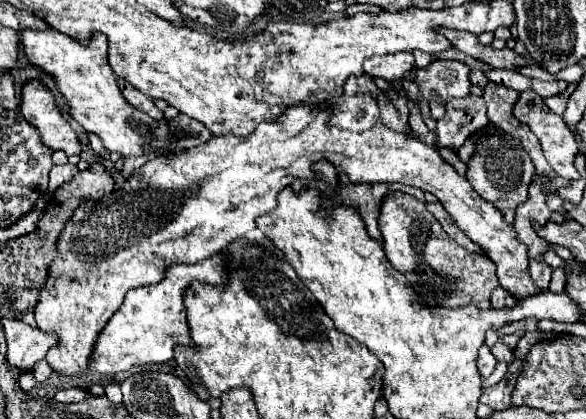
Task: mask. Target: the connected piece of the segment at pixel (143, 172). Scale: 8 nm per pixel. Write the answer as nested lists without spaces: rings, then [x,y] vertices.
[[[434,60],[430,62],[426,68],[420,68],[414,72],[414,78],[412,80],[402,80],[402,88],[396,90],[394,86],[390,86],[388,92],[382,92],[378,86],[374,86],[372,78],[370,76],[360,76],[360,78],[350,78],[346,84],[344,84],[344,94],[340,98],[334,100],[334,104],[320,104],[320,106],[294,106],[294,108],[288,108],[282,116],[278,116],[276,120],[268,120],[268,122],[262,122],[258,124],[258,128],[248,134],[248,136],[234,136],[234,134],[226,134],[226,136],[214,136],[210,138],[208,142],[192,148],[192,150],[186,150],[186,152],[180,152],[180,154],[174,154],[174,156],[156,156],[152,160],[148,160],[142,168],[134,170],[134,174],[124,182],[124,186],[120,190],[114,190],[108,200],[102,200],[102,204],[98,202],[88,202],[84,206],[80,206],[72,220],[66,224],[66,228],[62,230],[60,238],[58,238],[58,256],[54,258],[52,266],[50,266],[50,276],[48,276],[48,284],[42,288],[40,292],[40,300],[34,308],[34,318],[38,322],[38,328],[44,330],[44,332],[54,332],[58,336],[58,344],[46,354],[46,362],[50,364],[50,368],[54,372],[60,372],[64,376],[74,376],[78,372],[88,372],[88,364],[90,364],[90,356],[92,356],[92,350],[94,350],[94,344],[98,340],[98,334],[104,330],[104,326],[108,324],[108,320],[114,316],[114,312],[120,308],[120,304],[124,302],[124,294],[132,288],[138,288],[138,286],[150,286],[150,284],[156,284],[156,280],[162,280],[162,272],[168,268],[168,266],[174,266],[174,264],[196,264],[200,260],[206,260],[208,256],[214,256],[218,252],[222,252],[224,248],[228,248],[234,240],[238,238],[244,238],[248,232],[252,232],[256,228],[256,218],[258,216],[264,216],[272,210],[276,210],[278,206],[278,192],[282,192],[284,188],[292,186],[292,188],[306,188],[310,184],[318,186],[320,192],[324,194],[330,194],[330,184],[322,182],[316,172],[314,172],[314,164],[320,162],[320,160],[328,160],[334,168],[342,168],[342,172],[348,174],[348,180],[350,182],[364,182],[364,184],[374,184],[374,182],[386,182],[386,184],[394,184],[394,182],[400,182],[400,184],[406,184],[406,186],[414,186],[414,188],[420,188],[424,192],[432,192],[440,202],[442,206],[446,208],[446,212],[450,212],[450,216],[456,220],[456,224],[476,242],[480,244],[482,248],[486,248],[486,256],[496,264],[496,272],[498,272],[498,280],[504,288],[510,288],[510,292],[514,292],[514,296],[518,300],[522,300],[522,296],[532,296],[532,294],[538,294],[540,290],[532,286],[532,280],[530,280],[530,274],[528,274],[528,256],[526,256],[526,246],[518,240],[514,240],[514,230],[512,226],[508,226],[504,220],[502,220],[502,214],[492,206],[492,204],[486,204],[478,194],[476,190],[470,186],[470,182],[466,178],[460,178],[456,174],[456,170],[446,164],[446,160],[436,152],[434,146],[428,146],[420,140],[416,140],[414,136],[410,136],[410,100],[416,100],[420,104],[420,100],[428,100],[432,96],[438,96],[442,100],[442,104],[450,102],[452,98],[464,98],[470,94],[470,88],[472,88],[472,82],[470,82],[470,72],[472,68],[464,62],[458,62],[458,60]]]

